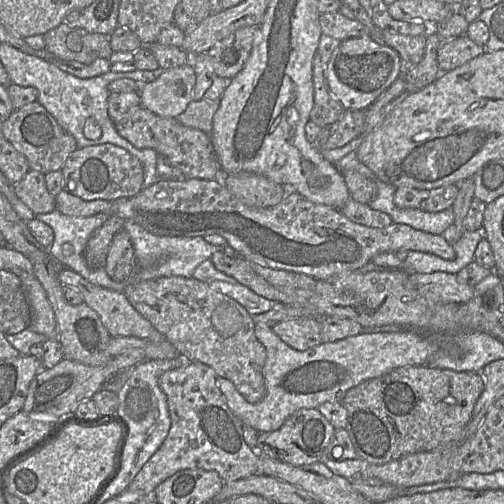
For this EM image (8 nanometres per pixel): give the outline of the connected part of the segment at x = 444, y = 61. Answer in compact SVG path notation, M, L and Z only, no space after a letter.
M467 35L445 40L437 52L437 62L441 73L462 66L481 55L484 47L475 44Z

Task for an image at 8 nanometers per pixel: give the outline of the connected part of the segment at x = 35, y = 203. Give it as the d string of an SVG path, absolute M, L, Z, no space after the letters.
M30 169L12 190L35 216L56 209L55 197L47 190L45 175L39 171Z

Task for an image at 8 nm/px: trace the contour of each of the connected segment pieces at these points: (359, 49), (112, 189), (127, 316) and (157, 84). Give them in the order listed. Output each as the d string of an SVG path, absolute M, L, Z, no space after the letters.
M372 36L342 40L325 65L327 87L345 110L366 110L400 76L401 58Z
M110 143L77 148L68 156L61 172L62 190L86 201L129 198L143 189L140 161L124 148Z
M60 267L58 278L63 285L71 286L80 292L83 302L99 315L103 325L112 337L132 336L147 339L156 331L153 325L131 305L123 292L92 284L66 267Z
M191 62L166 69L155 80L142 84L140 105L158 116L176 118L193 100L195 82Z

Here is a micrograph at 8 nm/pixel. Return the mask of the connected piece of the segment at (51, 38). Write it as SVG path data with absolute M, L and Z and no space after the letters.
M62 22L43 35L45 50L64 61L90 64L98 58L109 59L113 50L109 36L89 32Z

